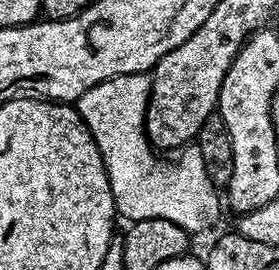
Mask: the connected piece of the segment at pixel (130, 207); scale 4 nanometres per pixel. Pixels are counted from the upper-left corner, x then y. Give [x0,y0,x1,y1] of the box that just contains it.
[77,74,221,233]

